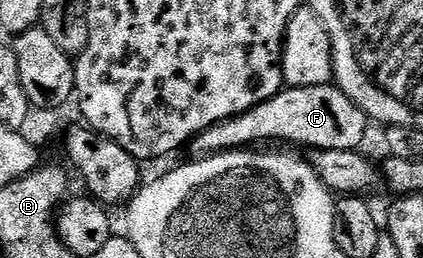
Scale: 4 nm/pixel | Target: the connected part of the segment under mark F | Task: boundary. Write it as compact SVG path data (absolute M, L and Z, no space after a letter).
M335 84L319 85L318 87L286 87L280 93L268 100L264 100L258 107L251 108L240 116L231 117L228 120L212 124L210 128L204 129L196 134L190 142L190 149L196 153L195 156L204 157L217 152L234 151L252 147L260 141L290 141L298 145L306 145L305 148L318 150L357 150L363 141L368 124L368 118L360 108L357 107L349 97Z

